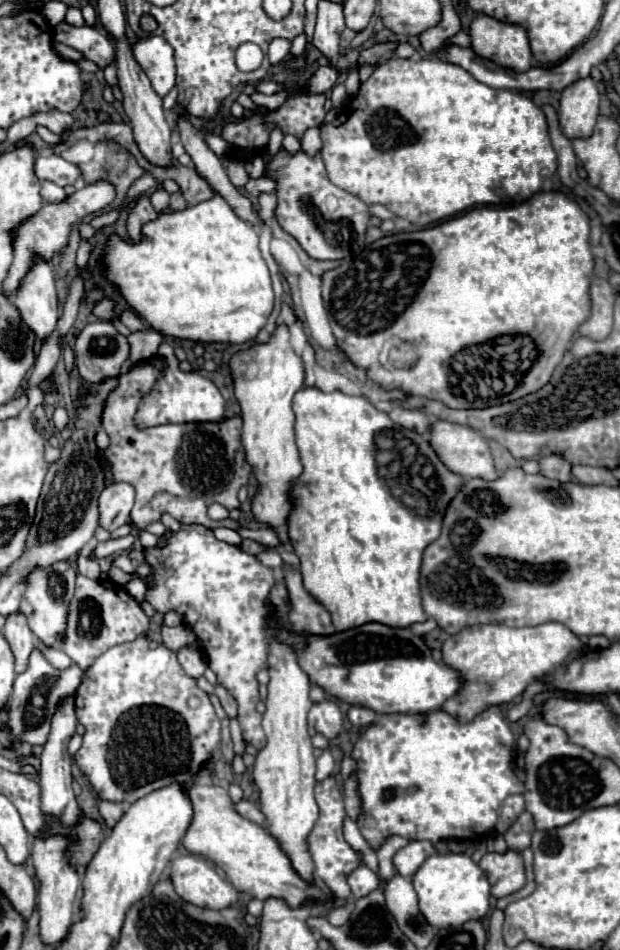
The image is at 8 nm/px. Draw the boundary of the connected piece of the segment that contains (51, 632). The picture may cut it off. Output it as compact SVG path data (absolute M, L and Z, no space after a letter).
M70 562L52 564L46 570L34 570L28 576L30 586L20 602L20 612L26 614L30 630L44 646L54 646L64 638L68 604L70 604L70 598L74 596L74 580L76 580L76 570L70 566Z

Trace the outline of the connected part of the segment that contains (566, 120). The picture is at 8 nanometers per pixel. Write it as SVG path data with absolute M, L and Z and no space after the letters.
M580 78L560 96L560 128L568 138L588 138L600 114L600 92L592 78Z

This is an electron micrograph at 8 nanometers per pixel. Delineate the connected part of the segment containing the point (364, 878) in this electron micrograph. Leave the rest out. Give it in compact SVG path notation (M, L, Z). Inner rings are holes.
M358 866L358 870L350 872L348 886L350 886L354 898L362 898L378 888L378 876L372 870L368 870L366 866Z

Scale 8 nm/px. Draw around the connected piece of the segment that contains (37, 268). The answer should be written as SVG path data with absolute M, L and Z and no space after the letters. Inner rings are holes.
M34 256L30 270L10 300L18 306L22 320L36 332L36 336L46 340L58 322L58 300L52 264Z

